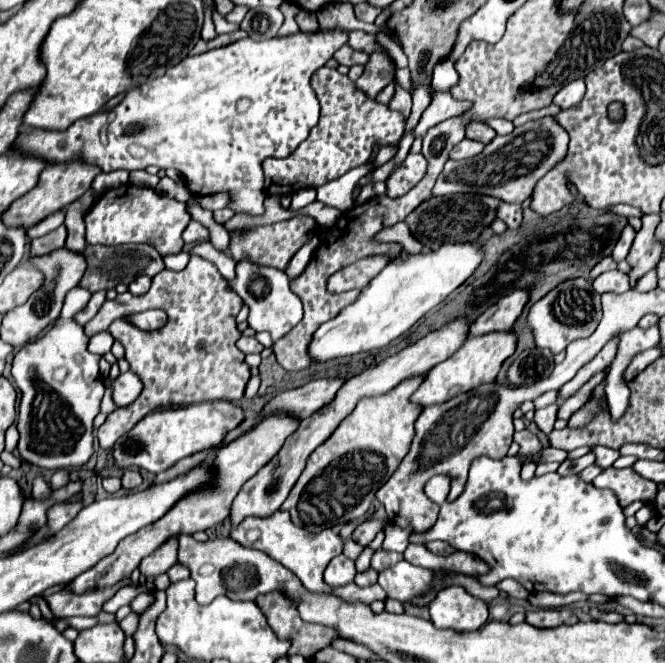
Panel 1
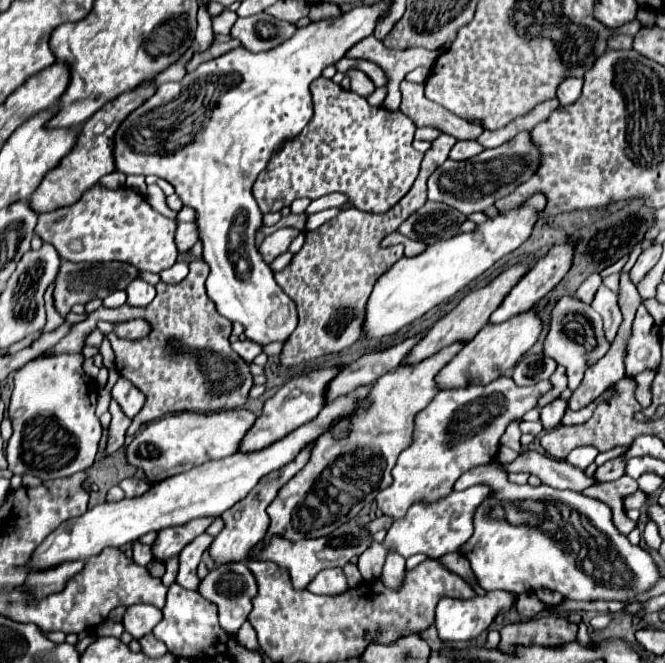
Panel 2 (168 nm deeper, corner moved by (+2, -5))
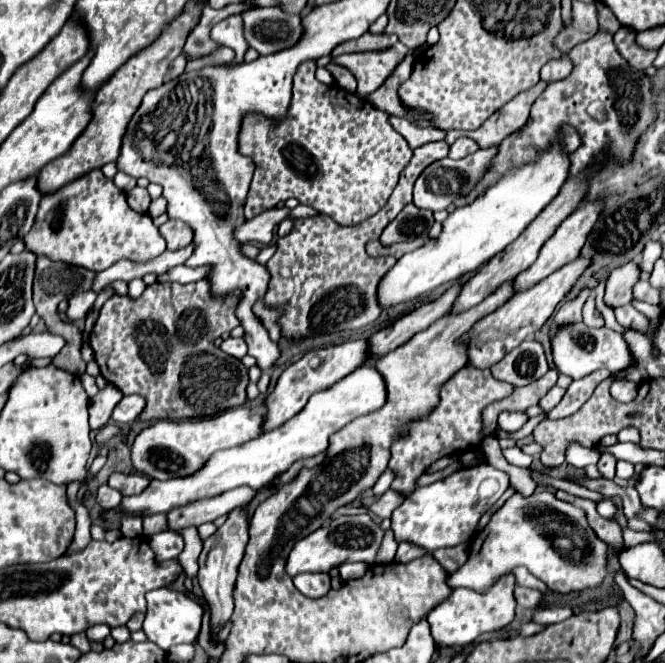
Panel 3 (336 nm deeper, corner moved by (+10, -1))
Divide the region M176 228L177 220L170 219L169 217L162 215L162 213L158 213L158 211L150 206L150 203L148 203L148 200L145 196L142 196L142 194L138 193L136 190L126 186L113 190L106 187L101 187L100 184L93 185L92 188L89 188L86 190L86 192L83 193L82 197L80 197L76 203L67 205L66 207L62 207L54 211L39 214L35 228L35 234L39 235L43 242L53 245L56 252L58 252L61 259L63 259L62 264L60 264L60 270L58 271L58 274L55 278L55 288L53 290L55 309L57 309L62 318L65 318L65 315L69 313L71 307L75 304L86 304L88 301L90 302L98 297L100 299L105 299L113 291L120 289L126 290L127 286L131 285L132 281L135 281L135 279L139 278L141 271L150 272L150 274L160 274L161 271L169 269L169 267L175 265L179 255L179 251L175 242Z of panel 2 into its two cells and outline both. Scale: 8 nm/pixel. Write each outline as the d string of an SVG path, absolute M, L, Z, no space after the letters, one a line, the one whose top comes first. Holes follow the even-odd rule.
M93 185L72 205L39 214L35 234L50 243L61 259L80 262L122 261L150 274L176 264L177 220L158 213L145 196L126 186L117 189Z
M63 260L60 264L60 270L55 278L55 288L53 290L53 299L55 309L62 318L69 313L75 304L86 304L88 301L100 298L105 299L113 291L127 289L132 281L139 278L141 270L128 262L108 261L108 262L80 262Z

